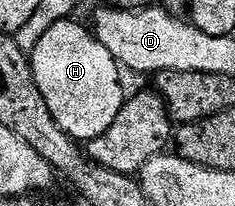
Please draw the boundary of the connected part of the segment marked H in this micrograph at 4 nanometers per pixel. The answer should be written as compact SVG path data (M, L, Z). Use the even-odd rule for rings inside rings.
M71 18L56 22L28 55L36 86L40 94L44 94L44 102L48 102L52 118L56 118L56 126L73 140L89 142L104 134L104 130L116 122L116 114L120 114L124 103L123 73L118 61L108 54L93 31L76 21Z

